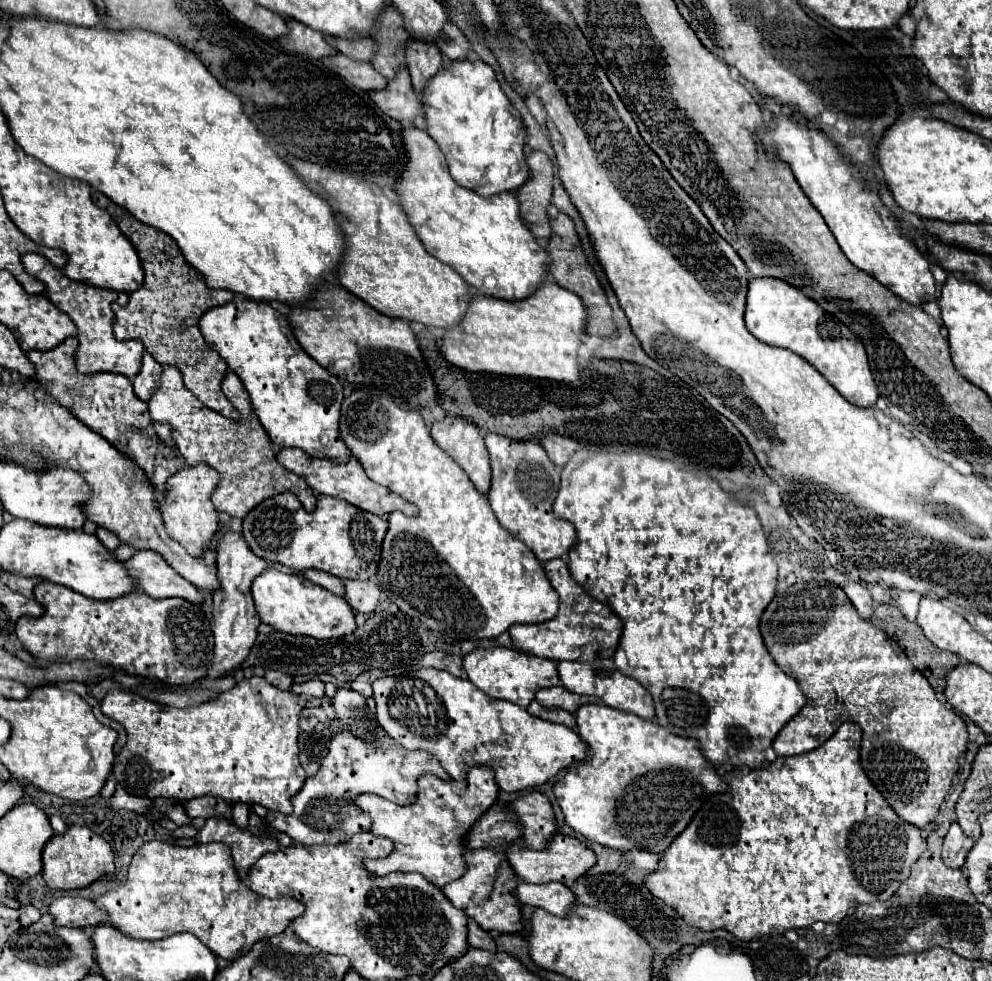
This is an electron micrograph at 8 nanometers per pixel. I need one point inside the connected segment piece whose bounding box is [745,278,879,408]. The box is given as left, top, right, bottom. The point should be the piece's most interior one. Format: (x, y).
(778, 314)

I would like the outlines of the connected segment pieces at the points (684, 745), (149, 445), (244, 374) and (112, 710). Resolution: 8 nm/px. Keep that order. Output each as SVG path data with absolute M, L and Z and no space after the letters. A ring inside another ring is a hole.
M583 704L577 712L577 734L589 746L587 760L579 762L579 778L557 778L553 794L567 826L589 842L597 842L611 850L627 852L641 848L661 854L677 834L685 830L693 814L703 804L703 798L727 790L727 784L717 776L713 764L699 752L697 740L681 738L663 726L643 720L629 712L619 712L605 704Z
M67 338L53 350L27 352L27 358L35 366L35 378L41 386L45 386L47 394L63 408L71 410L71 414L75 414L79 422L101 434L119 452L123 452L137 466L141 466L143 472L149 476L149 480L157 476L159 470L165 470L165 478L169 478L179 468L183 468L185 458L175 448L171 450L165 444L161 444L161 440L157 438L147 404L135 396L131 380L113 372L81 374L75 368L75 358L73 358L75 350L77 350L77 338Z
M233 300L223 306L207 310L199 320L201 334L205 342L219 352L219 356L227 362L229 370L233 370L243 386L249 392L251 406L263 424L265 432L269 434L273 446L277 448L301 448L309 456L315 458L329 458L337 462L345 462L351 458L349 448L339 436L339 410L343 402L343 386L335 376L331 376L325 368L321 368L297 342L287 318L277 312L267 302L255 300Z
M259 676L235 684L231 690L221 692L219 698L203 702L203 706L187 708L163 706L159 702L139 698L139 694L131 694L131 690L111 690L101 700L101 712L117 720L125 728L125 750L133 756L117 758L113 774L117 782L133 796L143 796L151 800L173 798L181 802L199 796L219 796L227 802L261 804L267 810L291 814L291 796L301 790L307 778L297 760L297 722L303 704L303 698L291 692L283 692Z

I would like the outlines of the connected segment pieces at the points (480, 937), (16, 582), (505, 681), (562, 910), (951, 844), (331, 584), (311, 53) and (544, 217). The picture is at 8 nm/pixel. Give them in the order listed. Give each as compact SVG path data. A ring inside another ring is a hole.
M469 918L469 928L467 928L467 940L469 940L469 946L475 946L475 948L483 948L483 950L495 950L495 942L491 938L489 932L485 932L477 922L473 922Z
M1 572L1 580L3 584L7 584L11 590L23 594L25 598L33 598L33 586L37 582L41 582L39 578L23 578L23 576L15 576L11 572Z
M477 648L469 654L463 656L463 670L467 672L467 678L485 694L489 694L491 698L499 698L499 700L507 700L513 704L519 704L521 708L527 708L533 698L535 692L541 688L549 688L549 686L559 686L559 676L557 676L557 668L551 660L535 656L535 654L527 654L527 652L519 652L513 648Z
M519 882L513 894L521 904L543 908L555 916L567 914L567 910L575 904L573 892L565 884L559 884L559 882L547 882L547 884Z
M951 824L945 840L943 840L943 852L941 858L949 868L961 868L965 862L967 852L971 850L975 842L971 838L967 838L963 834L963 830L959 830L959 824Z
M303 570L301 576L311 580L311 582L315 582L315 584L319 584L319 586L323 586L323 588L327 588L327 590L331 590L333 594L343 596L343 582L341 582L341 578L335 578L335 576L327 574L327 572L321 572L321 570Z
M287 20L287 24L289 24L291 32L279 40L285 50L297 52L297 54L303 54L303 56L315 58L315 60L337 54L337 50L327 44L327 40L323 38L321 32L311 30L309 26L305 26L297 20Z
M533 152L527 156L529 164L529 180L523 184L523 190L517 192L521 204L521 216L525 224L531 228L535 238L549 240L551 238L551 222L547 214L547 206L551 204L553 194L553 166L545 152Z

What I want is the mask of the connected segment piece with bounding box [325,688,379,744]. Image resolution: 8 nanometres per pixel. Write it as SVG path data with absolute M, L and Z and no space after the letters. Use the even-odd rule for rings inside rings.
M339 688L333 696L333 710L335 718L327 718L325 726L331 730L331 736L339 730L347 728L357 738L363 738L365 742L377 744L377 730L379 722L371 718L371 710L367 706L367 698L361 696L355 690Z

